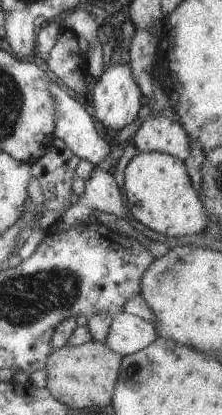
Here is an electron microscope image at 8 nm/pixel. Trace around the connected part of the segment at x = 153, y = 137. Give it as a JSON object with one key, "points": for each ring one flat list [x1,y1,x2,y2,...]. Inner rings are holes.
{"points":[[157,116,144,121,132,139,138,151,166,153,185,161,189,157,189,138,178,122]]}

